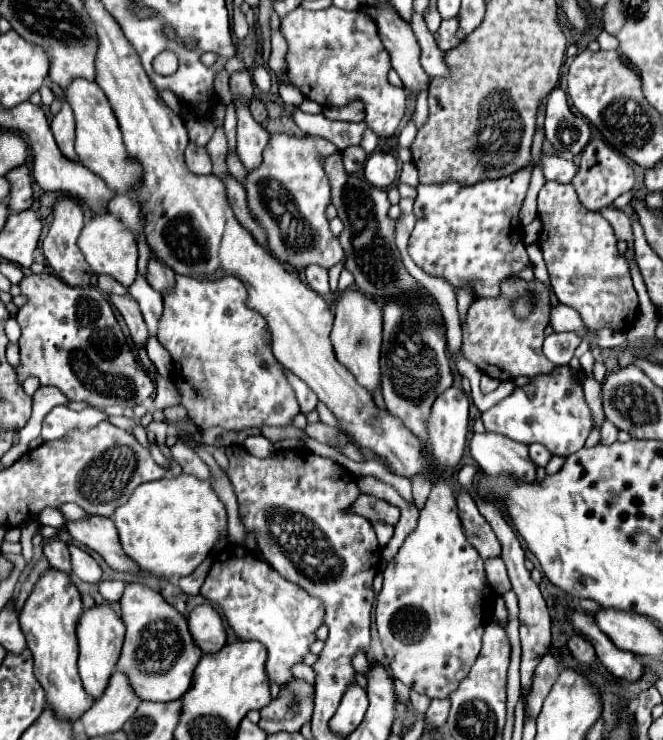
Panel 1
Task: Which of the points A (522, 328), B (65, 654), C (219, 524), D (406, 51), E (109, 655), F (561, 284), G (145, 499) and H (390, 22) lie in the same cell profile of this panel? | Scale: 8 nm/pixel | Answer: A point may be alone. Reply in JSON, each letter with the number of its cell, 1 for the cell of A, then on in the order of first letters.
{"A":1,"B":2,"C":3,"D":4,"E":5,"F":6,"G":3,"H":4}

